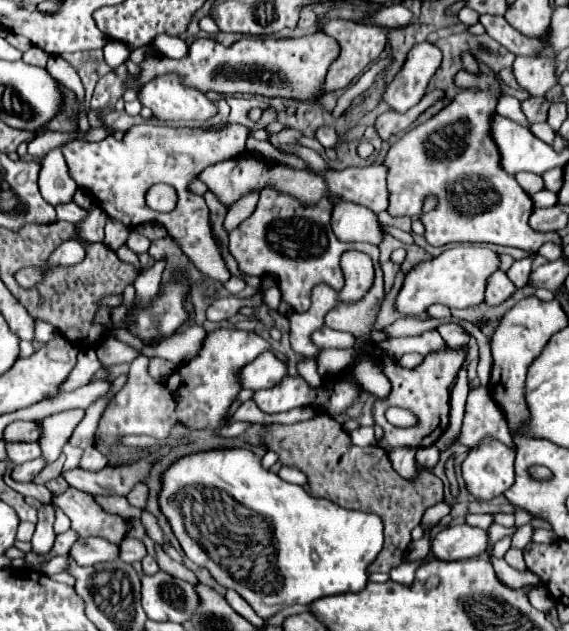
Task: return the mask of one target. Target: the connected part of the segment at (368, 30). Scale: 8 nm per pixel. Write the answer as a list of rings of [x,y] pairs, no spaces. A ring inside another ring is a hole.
[[[330,19],[320,27],[320,31],[334,37],[340,45],[340,55],[338,55],[336,61],[332,61],[332,65],[328,67],[328,73],[324,77],[324,83],[322,83],[322,89],[320,89],[322,93],[332,93],[332,91],[348,87],[354,77],[358,77],[370,63],[374,63],[382,55],[386,41],[388,41],[386,31],[382,27],[356,23],[356,21],[350,21],[350,19]]]

